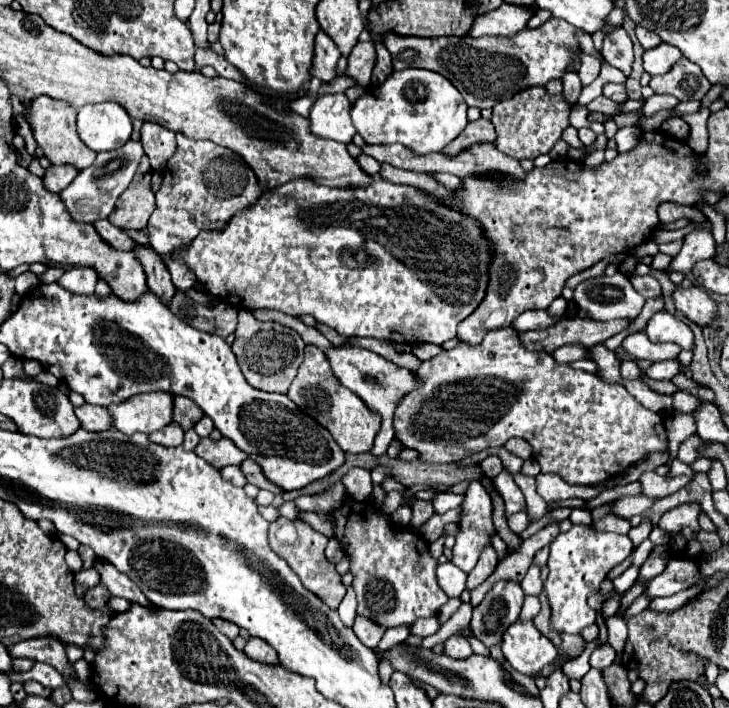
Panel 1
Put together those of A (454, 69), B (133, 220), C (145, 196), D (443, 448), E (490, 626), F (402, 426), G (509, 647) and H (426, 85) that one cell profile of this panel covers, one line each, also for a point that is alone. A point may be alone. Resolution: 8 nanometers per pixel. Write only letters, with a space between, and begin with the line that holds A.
A
B C
D F
E
G
H

